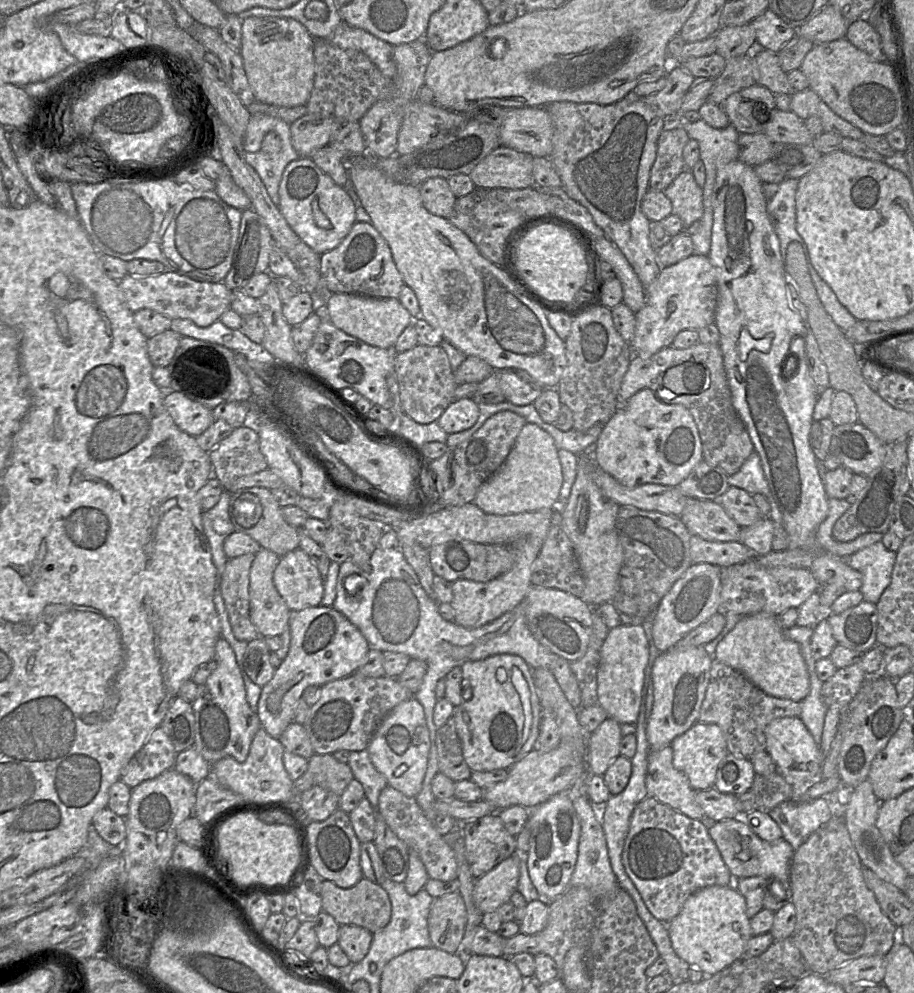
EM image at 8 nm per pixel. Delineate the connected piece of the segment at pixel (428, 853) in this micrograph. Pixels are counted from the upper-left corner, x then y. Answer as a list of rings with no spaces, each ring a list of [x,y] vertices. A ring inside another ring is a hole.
[[[387,785],[380,793],[376,811],[382,816],[390,829],[404,841],[409,849],[415,850],[423,862],[429,878],[440,881],[457,879],[457,862],[454,850],[449,846],[424,815],[415,797],[408,797]]]

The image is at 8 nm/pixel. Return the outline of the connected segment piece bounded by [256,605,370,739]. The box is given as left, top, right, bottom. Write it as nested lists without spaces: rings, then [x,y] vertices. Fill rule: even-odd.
[[[320,605],[293,612],[290,634],[288,654],[275,670],[272,679],[262,687],[256,711],[261,727],[278,739],[294,721],[296,704],[307,687],[321,687],[352,675],[362,665],[370,650],[359,629],[334,607]]]

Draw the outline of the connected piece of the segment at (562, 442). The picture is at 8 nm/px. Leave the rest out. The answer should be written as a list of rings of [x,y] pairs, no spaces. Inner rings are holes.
[[[544,422],[544,429],[555,441],[557,449],[565,449],[576,455],[584,454],[593,448],[603,424],[596,424],[586,431],[578,431],[572,428],[569,431],[561,431],[554,424]]]

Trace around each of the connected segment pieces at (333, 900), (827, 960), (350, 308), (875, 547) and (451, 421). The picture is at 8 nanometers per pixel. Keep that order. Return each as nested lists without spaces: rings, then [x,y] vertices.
[[[362,877],[351,888],[340,888],[329,880],[321,884],[322,911],[331,915],[339,925],[357,925],[374,933],[384,928],[391,919],[391,902],[387,892],[367,878]]]
[[[832,817],[795,851],[790,866],[791,901],[796,908],[792,939],[808,972],[826,975],[851,960],[886,955],[892,948],[897,926],[881,910],[862,872],[844,818]]]
[[[334,293],[327,297],[330,322],[346,334],[371,346],[393,349],[404,329],[413,324],[413,317],[398,298],[375,298],[354,293]]]
[[[878,541],[848,557],[841,557],[847,565],[862,573],[863,583],[859,591],[864,601],[878,603],[881,595],[891,583],[896,556],[896,552],[888,550],[881,541]]]
[[[473,397],[453,401],[437,420],[449,435],[471,428],[479,417],[478,402]]]

